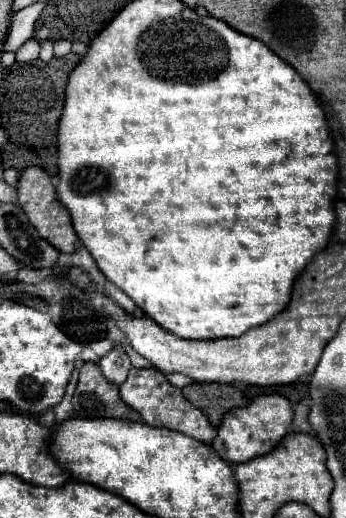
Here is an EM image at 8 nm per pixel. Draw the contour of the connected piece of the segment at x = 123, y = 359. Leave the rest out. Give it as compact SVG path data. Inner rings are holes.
M113 348L99 360L99 366L101 366L105 378L109 378L115 384L123 384L131 370L131 360L125 350Z

